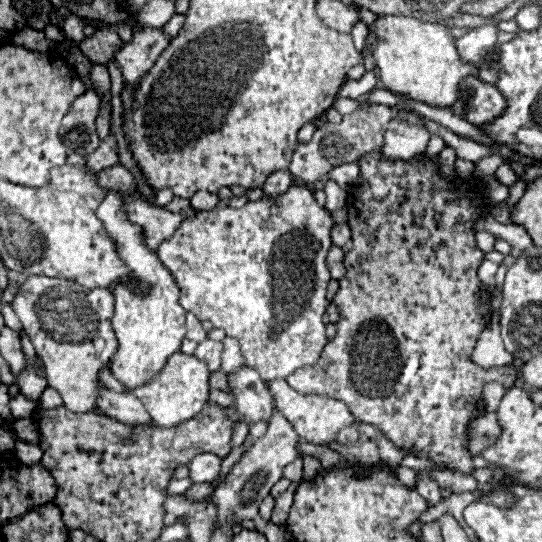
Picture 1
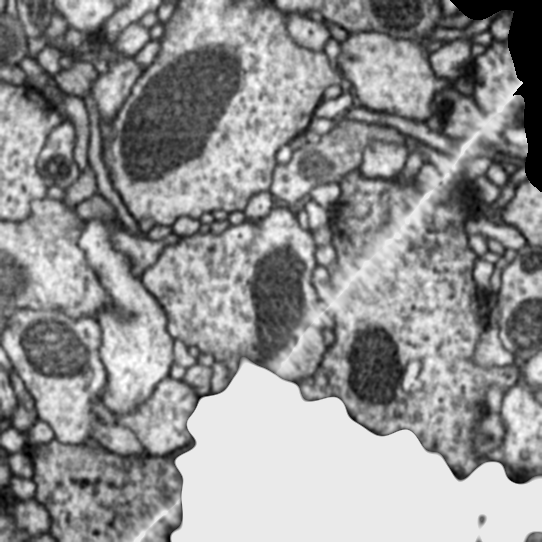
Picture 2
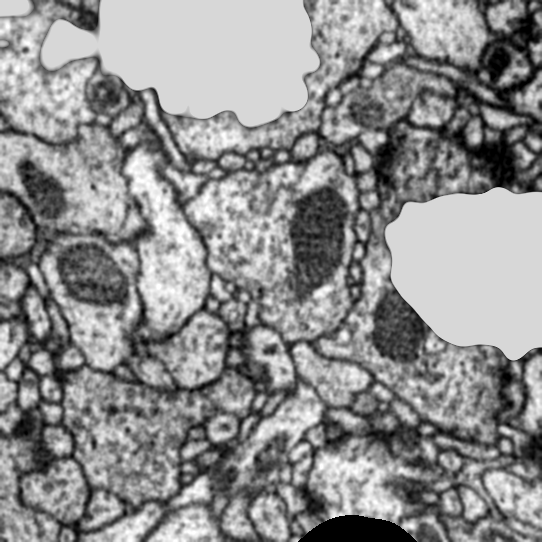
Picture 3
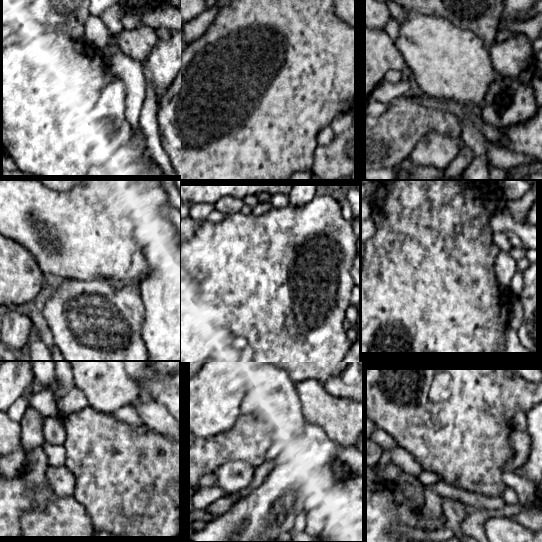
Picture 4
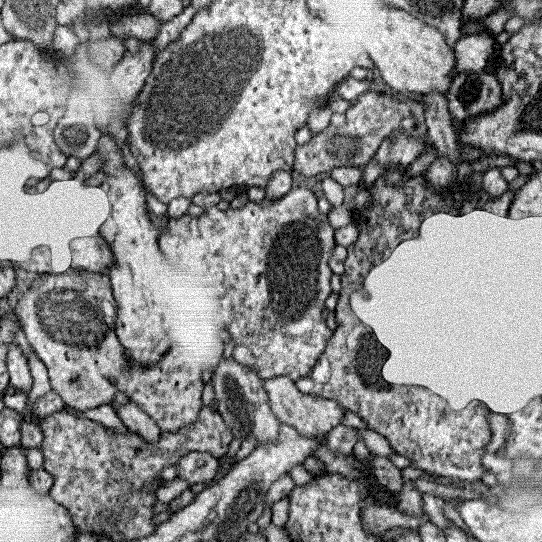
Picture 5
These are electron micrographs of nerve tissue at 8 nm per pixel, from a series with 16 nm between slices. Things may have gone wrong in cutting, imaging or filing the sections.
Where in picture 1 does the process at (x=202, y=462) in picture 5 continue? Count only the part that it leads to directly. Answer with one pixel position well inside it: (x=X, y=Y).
(x=205, y=468)

